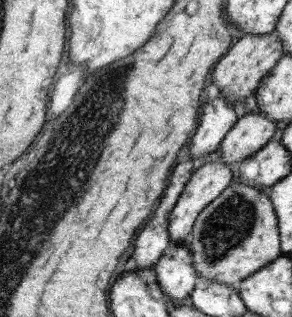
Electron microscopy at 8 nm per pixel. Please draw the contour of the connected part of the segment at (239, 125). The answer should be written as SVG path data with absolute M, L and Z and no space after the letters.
M245 113L235 121L220 143L220 162L231 165L251 157L273 136L276 124L264 114Z

